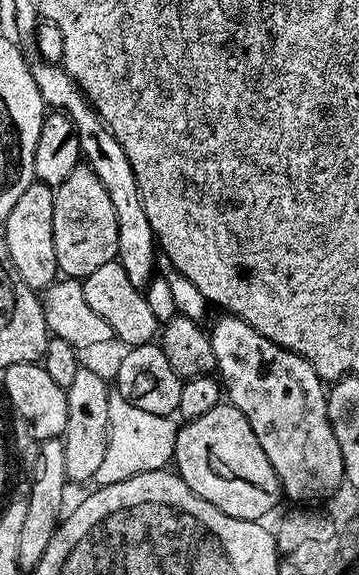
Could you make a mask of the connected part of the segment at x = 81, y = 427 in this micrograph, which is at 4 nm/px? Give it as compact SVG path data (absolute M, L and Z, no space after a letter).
M80 367L73 383L67 388L67 402L69 403L69 423L65 427L61 438L65 451L65 471L68 482L94 482L97 470L105 459L107 446L107 432L109 431L109 395L112 390L103 382L99 373L87 367Z

